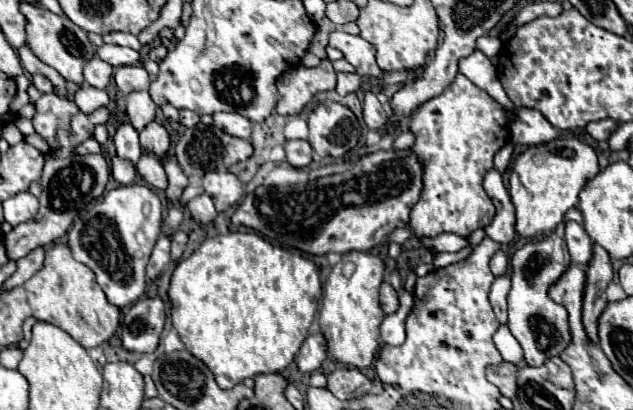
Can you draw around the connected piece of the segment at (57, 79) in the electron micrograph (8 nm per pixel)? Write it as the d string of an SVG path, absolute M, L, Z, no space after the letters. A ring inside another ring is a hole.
M27 44L21 46L17 52L19 52L19 58L21 58L23 68L25 68L29 74L43 74L43 76L47 76L47 78L53 82L57 94L65 96L65 80L59 76L59 72L55 72L51 66L43 64L43 62L31 52L31 48L27 48Z

